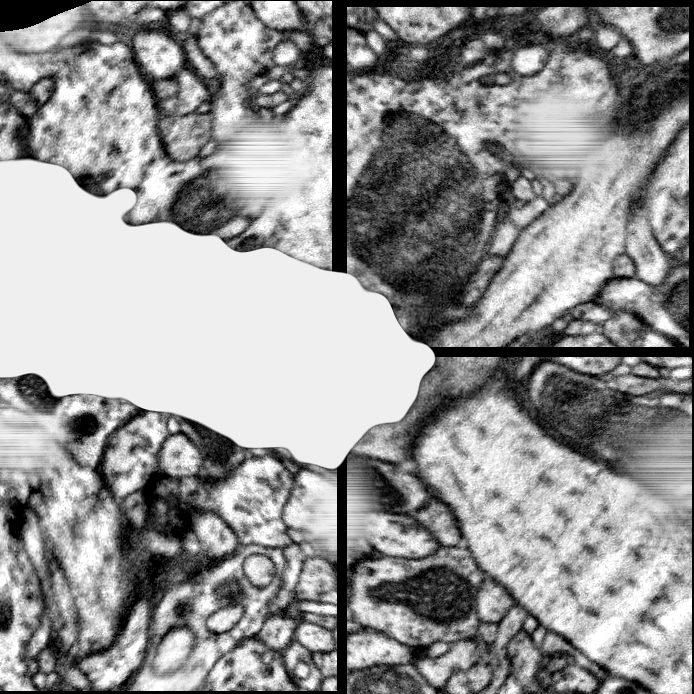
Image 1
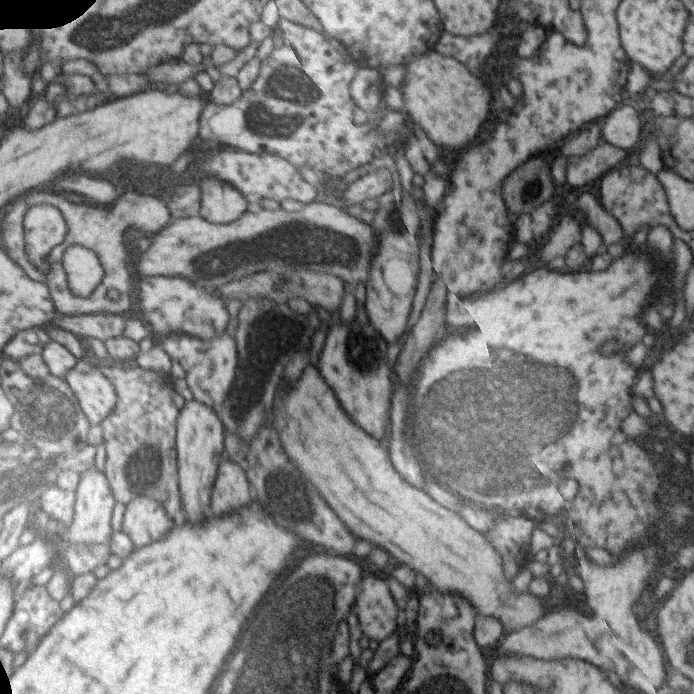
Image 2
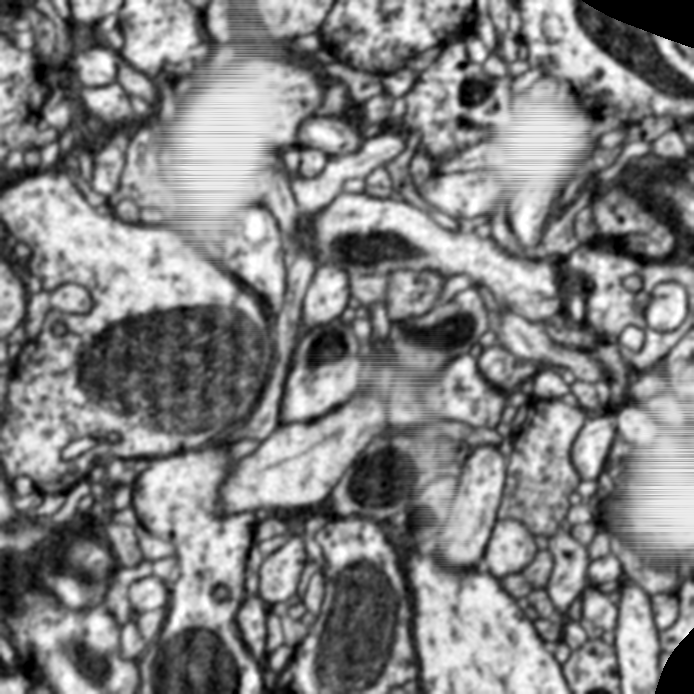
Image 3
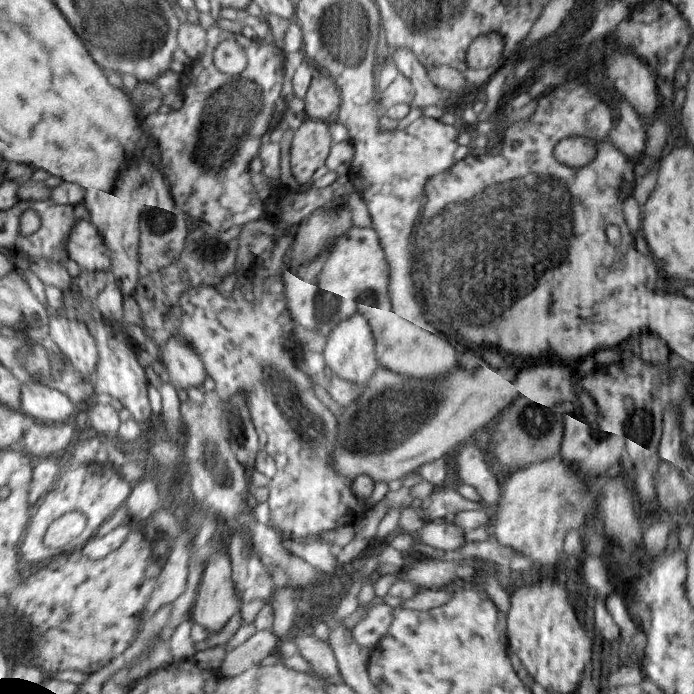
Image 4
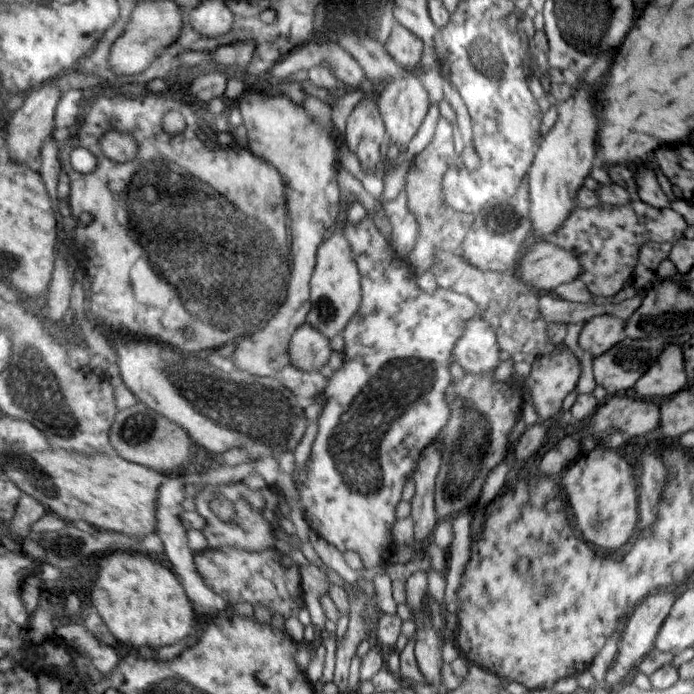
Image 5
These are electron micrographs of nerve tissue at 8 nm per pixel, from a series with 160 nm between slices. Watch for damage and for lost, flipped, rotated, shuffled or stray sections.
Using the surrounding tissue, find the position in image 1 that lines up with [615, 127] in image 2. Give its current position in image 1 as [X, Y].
[148, 50]

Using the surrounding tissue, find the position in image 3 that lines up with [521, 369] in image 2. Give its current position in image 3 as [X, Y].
[154, 331]

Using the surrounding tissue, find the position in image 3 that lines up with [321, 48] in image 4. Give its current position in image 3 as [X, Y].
[229, 675]

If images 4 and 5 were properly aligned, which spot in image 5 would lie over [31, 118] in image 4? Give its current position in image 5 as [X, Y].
[663, 121]

